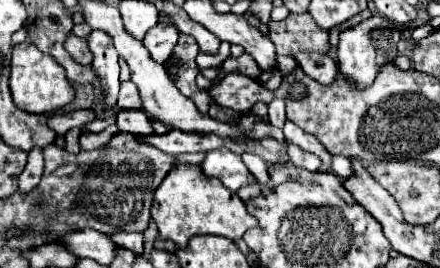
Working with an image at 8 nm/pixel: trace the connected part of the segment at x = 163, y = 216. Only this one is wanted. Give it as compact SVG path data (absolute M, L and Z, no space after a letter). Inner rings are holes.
M178 164L162 180L154 196L152 220L160 230L160 238L172 240L178 248L184 248L186 242L198 234L214 234L228 240L240 240L248 228L256 226L256 218L246 212L240 196L222 186L218 178L206 176L194 164Z

